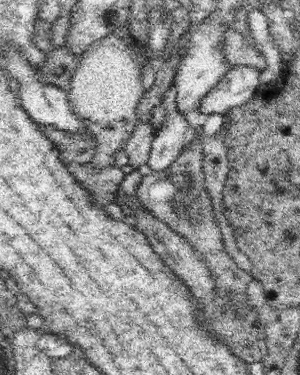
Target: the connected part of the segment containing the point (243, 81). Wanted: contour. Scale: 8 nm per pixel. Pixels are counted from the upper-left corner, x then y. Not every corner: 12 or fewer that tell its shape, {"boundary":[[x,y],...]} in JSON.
{"boundary":[[233,66],[198,111],[224,115],[260,86],[260,69]]}

